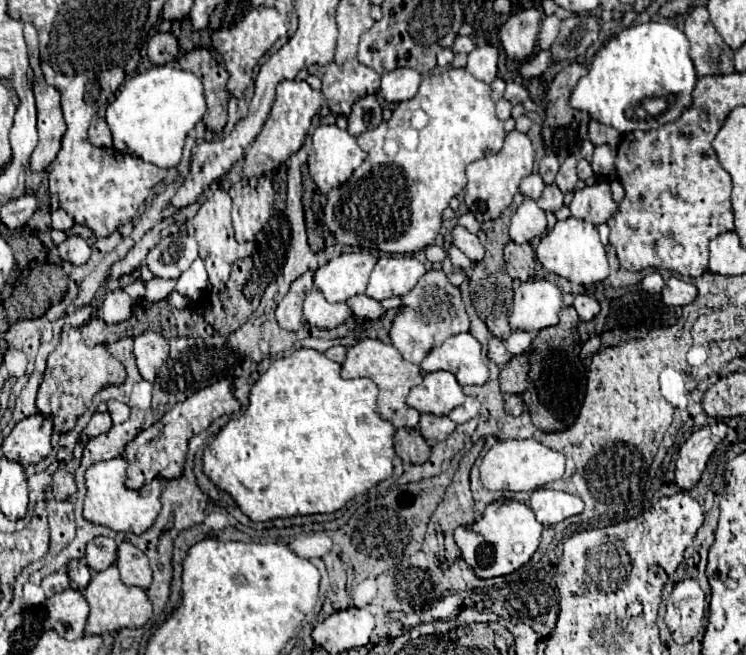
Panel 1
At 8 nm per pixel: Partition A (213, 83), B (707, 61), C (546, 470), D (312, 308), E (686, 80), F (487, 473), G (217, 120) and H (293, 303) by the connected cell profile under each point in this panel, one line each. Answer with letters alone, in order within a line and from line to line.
A G
B
C F
D
E
H

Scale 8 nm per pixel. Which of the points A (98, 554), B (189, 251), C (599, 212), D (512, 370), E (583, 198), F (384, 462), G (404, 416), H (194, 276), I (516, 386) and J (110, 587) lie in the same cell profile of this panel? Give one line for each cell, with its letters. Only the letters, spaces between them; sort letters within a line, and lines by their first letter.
A
B
C E
D I
F
G
H
J

